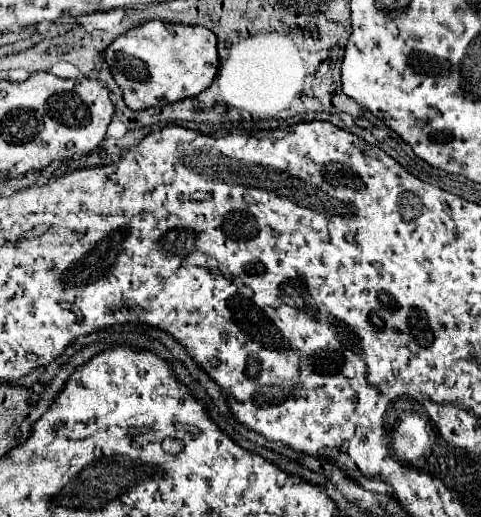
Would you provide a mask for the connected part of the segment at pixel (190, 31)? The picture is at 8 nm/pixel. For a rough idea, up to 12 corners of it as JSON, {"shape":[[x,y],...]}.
{"shape":[[146,21],[104,61],[126,105],[196,97],[218,73],[216,35]]}

